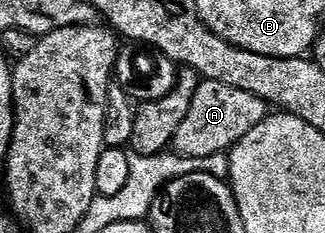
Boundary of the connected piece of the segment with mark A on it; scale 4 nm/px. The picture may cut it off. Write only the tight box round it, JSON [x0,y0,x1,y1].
[172,79,268,159]

